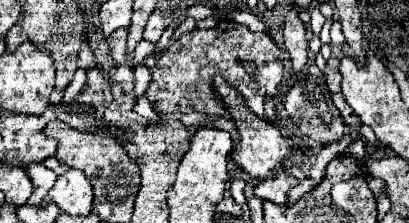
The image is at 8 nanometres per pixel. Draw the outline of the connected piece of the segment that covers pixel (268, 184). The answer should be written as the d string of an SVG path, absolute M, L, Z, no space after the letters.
M280 171L276 173L274 177L270 179L264 179L262 183L258 183L254 187L254 195L260 197L260 199L266 199L266 201L272 201L276 205L284 205L286 203L286 193L288 189L292 189L298 181L286 173L286 171Z

